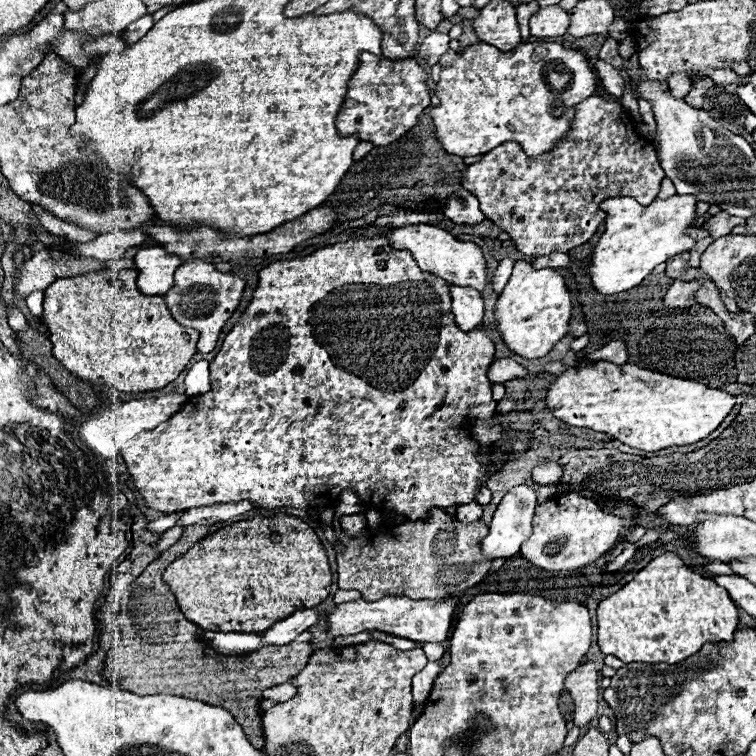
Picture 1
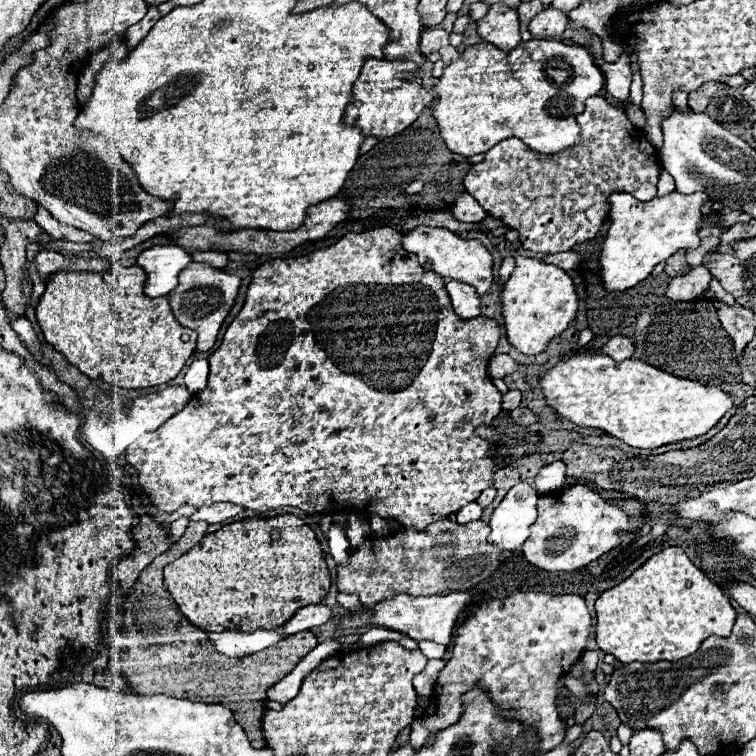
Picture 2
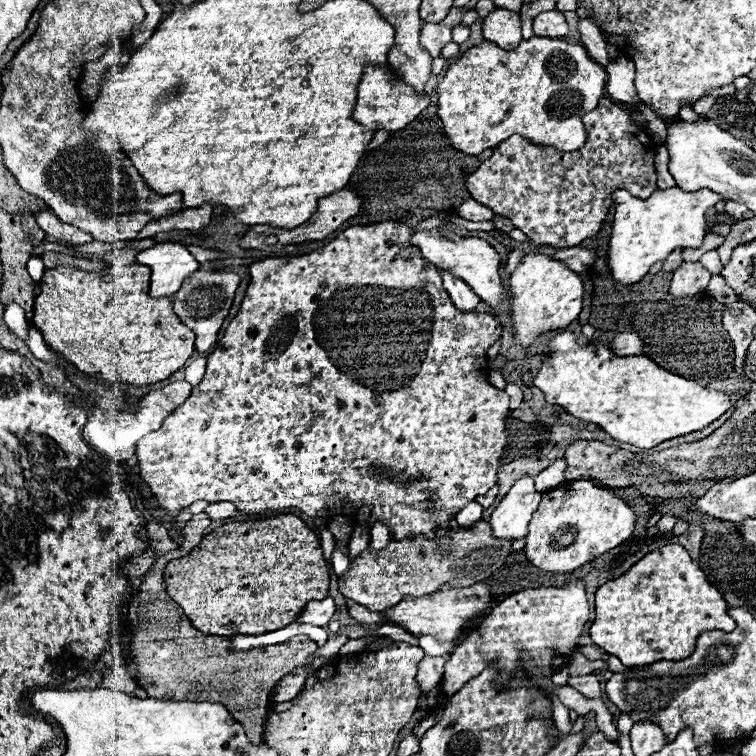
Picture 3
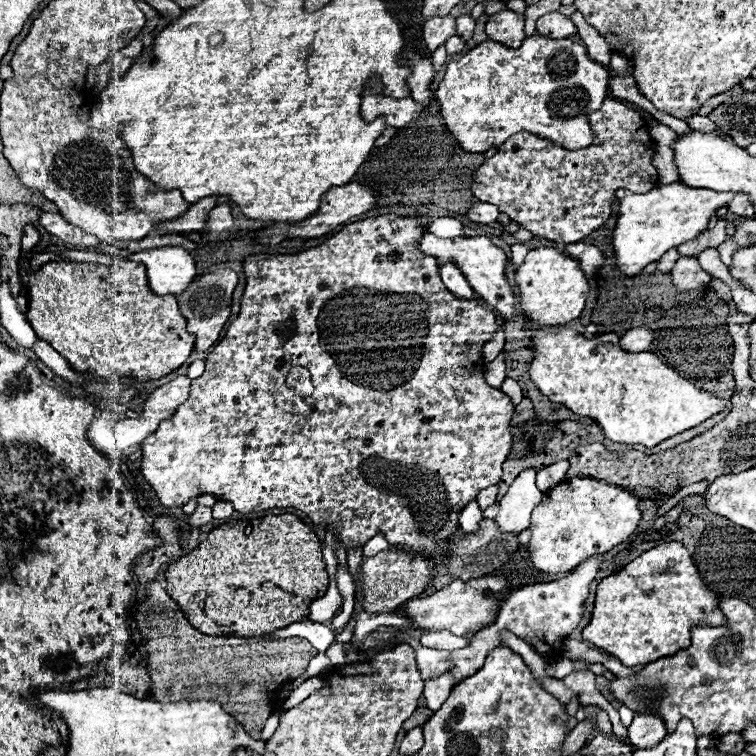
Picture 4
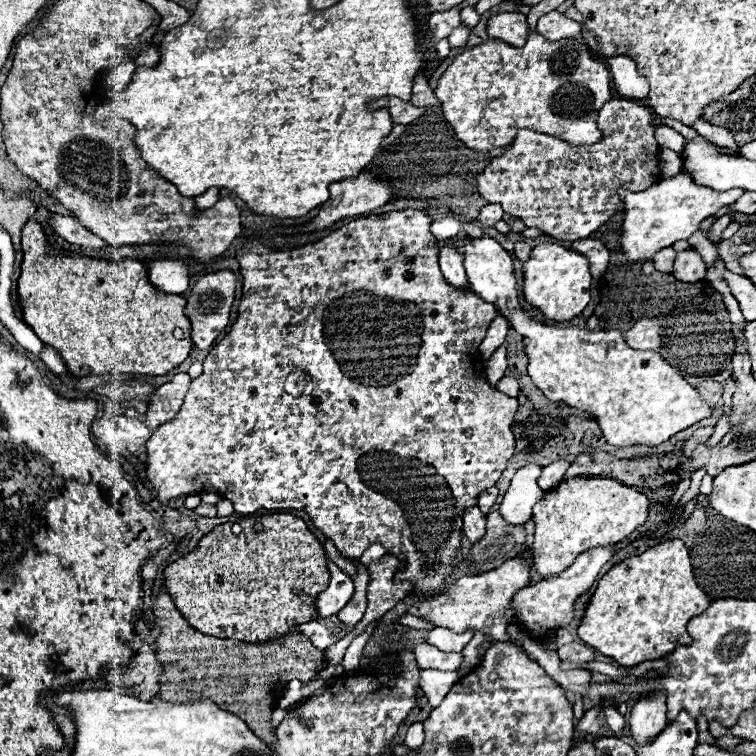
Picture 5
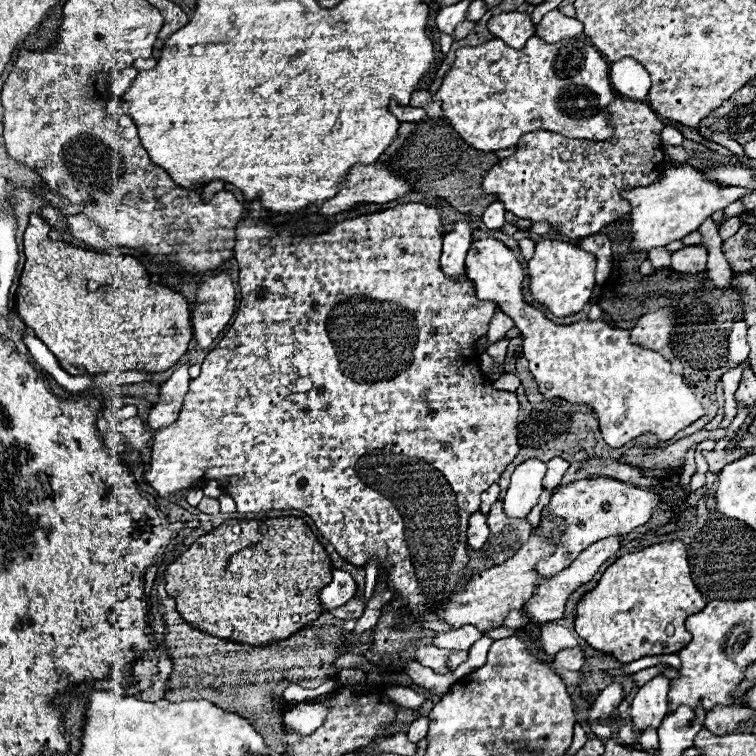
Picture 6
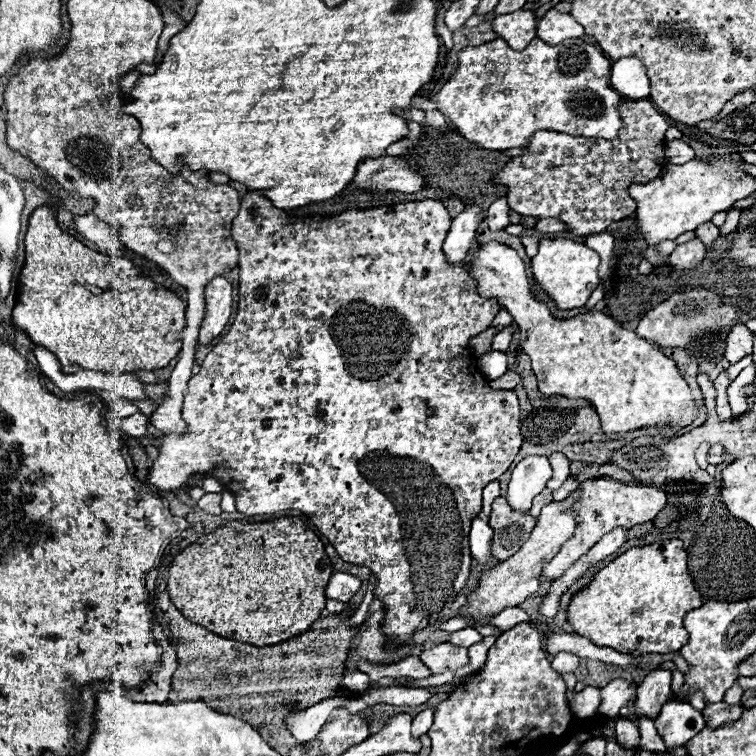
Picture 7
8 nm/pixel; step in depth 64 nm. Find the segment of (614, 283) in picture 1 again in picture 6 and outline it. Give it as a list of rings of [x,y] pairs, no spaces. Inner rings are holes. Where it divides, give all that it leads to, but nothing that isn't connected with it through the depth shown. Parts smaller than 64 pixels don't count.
[[[678,166],[668,172],[664,172],[658,182],[644,186],[644,188],[632,188],[620,192],[624,200],[630,202],[630,250],[632,252],[650,252],[652,248],[666,246],[674,240],[682,240],[690,232],[698,230],[704,218],[710,218],[716,210],[722,210],[730,206],[732,202],[740,200],[742,196],[750,194],[748,188],[720,188],[708,180],[694,168],[694,166]]]

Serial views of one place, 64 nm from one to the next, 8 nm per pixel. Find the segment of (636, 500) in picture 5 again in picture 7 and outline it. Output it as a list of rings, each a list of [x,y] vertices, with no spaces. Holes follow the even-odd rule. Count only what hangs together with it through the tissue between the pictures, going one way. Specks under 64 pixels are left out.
[[[588,478],[582,484],[578,484],[578,490],[580,490],[580,500],[572,504],[576,530],[562,544],[558,554],[542,568],[542,576],[550,580],[562,576],[564,570],[570,568],[580,556],[584,556],[584,552],[588,552],[588,548],[592,548],[592,544],[596,544],[596,540],[600,540],[604,534],[612,532],[614,528],[630,530],[638,524],[650,522],[666,504],[666,494],[662,490],[644,484],[624,484],[610,478]]]

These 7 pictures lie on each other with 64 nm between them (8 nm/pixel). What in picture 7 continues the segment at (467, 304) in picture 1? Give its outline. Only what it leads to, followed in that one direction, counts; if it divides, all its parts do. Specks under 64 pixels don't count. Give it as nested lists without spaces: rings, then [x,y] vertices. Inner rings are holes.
[[[476,204],[466,206],[454,220],[452,226],[448,230],[448,236],[444,240],[444,256],[450,264],[460,264],[468,250],[472,248],[472,240],[474,240],[474,232],[478,228],[478,224],[482,222],[482,212]]]

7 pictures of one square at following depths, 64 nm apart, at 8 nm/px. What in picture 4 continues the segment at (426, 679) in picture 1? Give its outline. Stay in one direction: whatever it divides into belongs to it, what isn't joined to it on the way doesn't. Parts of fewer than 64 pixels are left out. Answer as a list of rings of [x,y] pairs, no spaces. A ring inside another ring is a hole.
[[[414,646],[416,648],[416,660],[418,660],[418,670],[420,670],[420,676],[422,680],[430,680],[430,678],[436,678],[444,672],[448,672],[450,668],[450,652],[446,650],[430,650],[430,648],[424,648],[424,646]]]

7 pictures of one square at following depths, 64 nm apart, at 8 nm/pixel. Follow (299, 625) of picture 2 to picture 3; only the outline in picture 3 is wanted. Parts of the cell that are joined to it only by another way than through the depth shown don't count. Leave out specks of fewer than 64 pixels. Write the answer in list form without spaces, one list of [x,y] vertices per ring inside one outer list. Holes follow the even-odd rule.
[[[328,596],[324,600],[314,600],[310,602],[302,614],[298,616],[296,624],[314,624],[314,626],[326,626],[330,622],[330,618],[334,616],[334,600]]]

